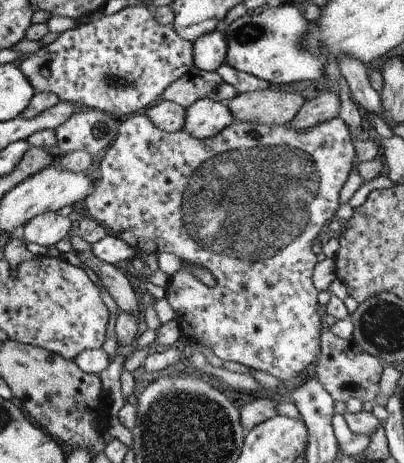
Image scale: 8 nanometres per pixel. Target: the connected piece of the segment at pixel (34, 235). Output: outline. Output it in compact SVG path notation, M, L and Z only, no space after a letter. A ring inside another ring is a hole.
M46 211L44 214L33 216L22 227L22 239L25 244L35 243L39 246L53 246L59 240L66 238L70 230L69 218Z

